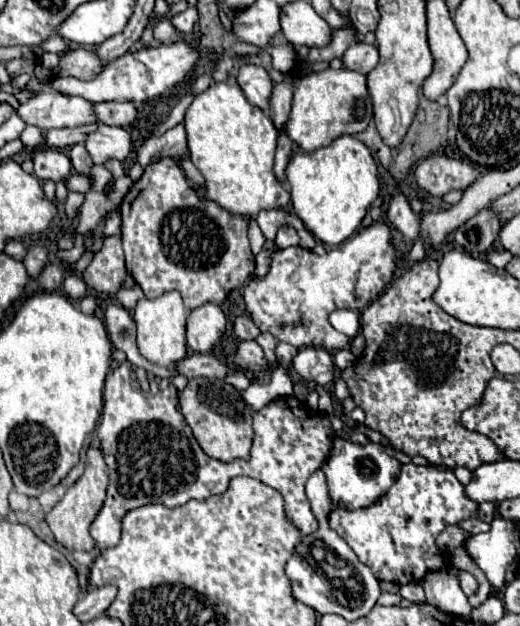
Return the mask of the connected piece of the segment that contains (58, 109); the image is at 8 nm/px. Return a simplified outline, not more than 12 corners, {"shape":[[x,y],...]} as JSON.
{"shape":[[49,82],[17,114],[41,130],[95,120],[89,100]]}

